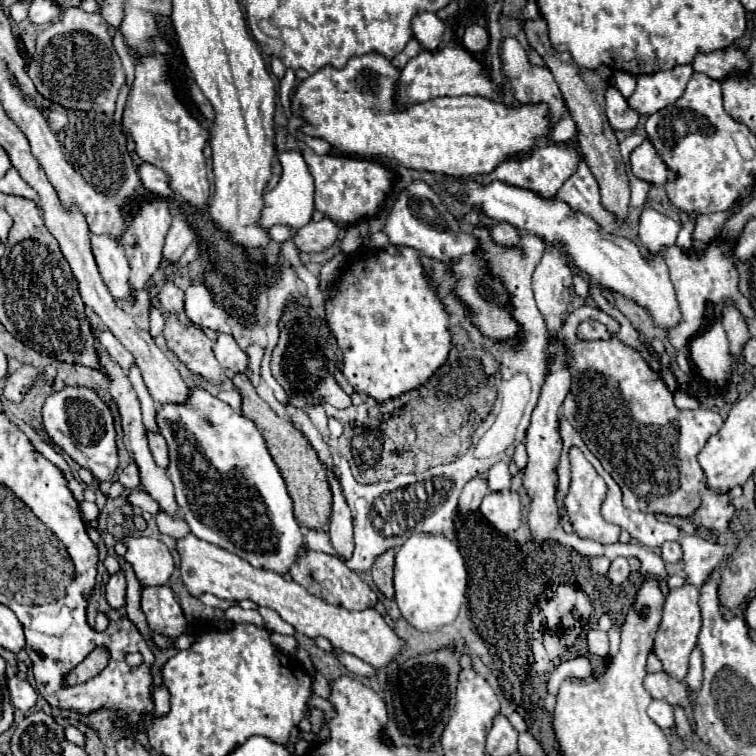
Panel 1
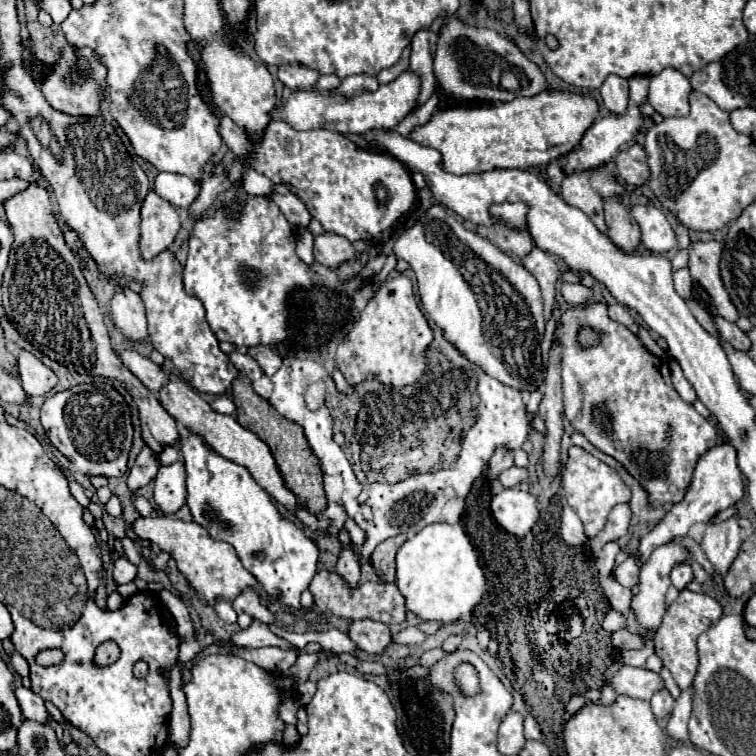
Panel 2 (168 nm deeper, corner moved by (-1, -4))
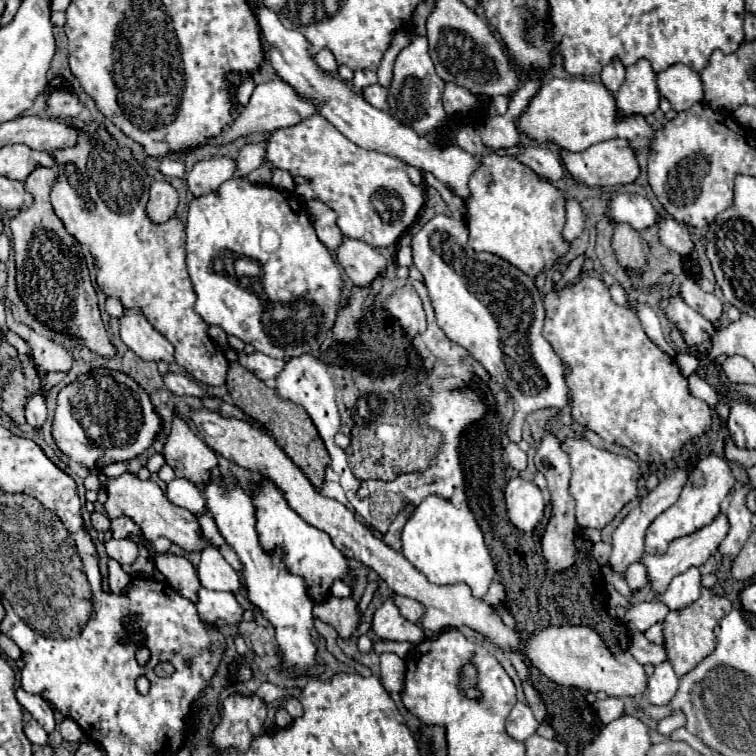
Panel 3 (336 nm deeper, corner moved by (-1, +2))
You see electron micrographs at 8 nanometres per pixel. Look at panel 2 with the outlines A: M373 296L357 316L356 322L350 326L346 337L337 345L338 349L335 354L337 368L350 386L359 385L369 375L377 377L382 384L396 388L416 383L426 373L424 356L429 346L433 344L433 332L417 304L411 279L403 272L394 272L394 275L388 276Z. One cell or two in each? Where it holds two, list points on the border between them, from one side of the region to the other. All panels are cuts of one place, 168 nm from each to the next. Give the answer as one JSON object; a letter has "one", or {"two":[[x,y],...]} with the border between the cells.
{"A":"one"}

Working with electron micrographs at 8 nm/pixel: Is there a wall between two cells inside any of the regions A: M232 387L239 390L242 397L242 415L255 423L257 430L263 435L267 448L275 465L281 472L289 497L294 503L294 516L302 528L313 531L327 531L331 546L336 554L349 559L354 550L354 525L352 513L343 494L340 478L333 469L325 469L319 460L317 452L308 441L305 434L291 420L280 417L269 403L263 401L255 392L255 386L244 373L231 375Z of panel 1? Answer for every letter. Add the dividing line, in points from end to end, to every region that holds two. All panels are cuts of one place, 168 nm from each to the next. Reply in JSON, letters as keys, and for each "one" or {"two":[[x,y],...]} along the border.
{"A":{"two":[[325,469],[332,500],[327,530]]}}

